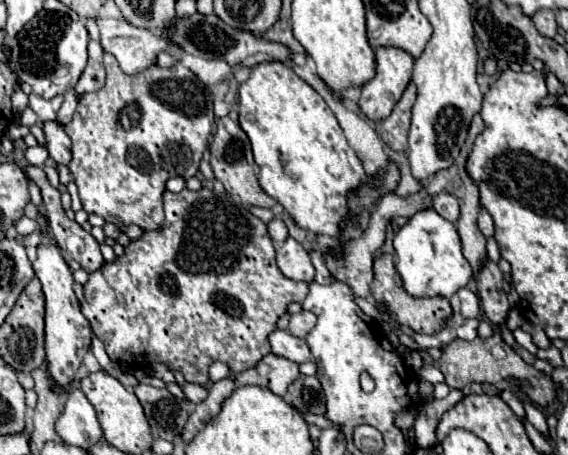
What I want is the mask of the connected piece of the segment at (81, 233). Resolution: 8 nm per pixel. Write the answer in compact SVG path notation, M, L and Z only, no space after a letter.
M26 166L24 174L26 174L26 178L32 180L32 182L40 188L40 192L42 192L42 200L44 200L44 206L46 206L46 218L48 218L50 230L52 230L52 234L54 234L54 240L58 242L58 246L64 259L67 262L69 260L75 260L82 266L82 268L84 268L84 270L86 270L86 272L98 270L98 268L102 266L102 262L104 262L102 252L100 252L100 244L96 242L96 238L94 238L90 232L86 232L80 224L75 220L70 220L70 218L66 216L66 212L64 212L62 206L60 206L60 192L48 182L44 170L38 168L38 166Z

